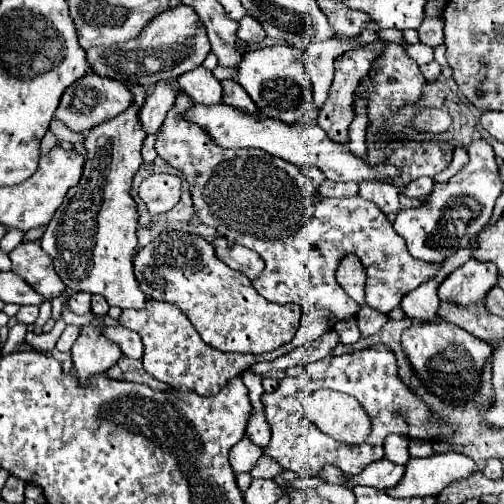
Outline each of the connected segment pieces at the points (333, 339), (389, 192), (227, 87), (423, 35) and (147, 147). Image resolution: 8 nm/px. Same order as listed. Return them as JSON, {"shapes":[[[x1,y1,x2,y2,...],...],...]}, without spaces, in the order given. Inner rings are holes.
{"shapes":[[[330,330,324,336,292,350,290,354,284,354,284,356,276,358,274,362,258,362,256,366,250,366,250,370,256,374,266,374,268,366,276,366,280,370,284,370,284,366,306,366,306,364,318,362,320,358,325,358,336,344,338,344,338,334,334,330]],[[360,182,360,196,364,196,366,200,372,200,386,216,396,214,400,210,400,206,398,206,400,188,396,188,392,184]],[[222,80,222,102,228,106,236,106,238,110,246,110,250,114,258,114,256,104,248,94,244,94,244,88,236,80]],[[432,16,432,18,424,18,424,22,420,24,418,28,418,36,420,36,420,42,422,44,428,44,428,46,440,46,444,42,444,18,440,16]],[[154,134,146,136,144,146,142,146,142,158,144,158,144,162,154,162,154,158,158,156,156,150,154,150,154,142,156,142,156,136]]]}

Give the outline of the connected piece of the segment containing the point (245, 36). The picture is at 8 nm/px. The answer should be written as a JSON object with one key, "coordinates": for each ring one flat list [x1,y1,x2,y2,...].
{"coordinates":[[244,16,240,22,238,22,238,30,236,30,236,36,246,42,246,44,256,44,256,42,262,42,266,38,266,32,264,28,260,26,260,22,256,22,252,16]]}

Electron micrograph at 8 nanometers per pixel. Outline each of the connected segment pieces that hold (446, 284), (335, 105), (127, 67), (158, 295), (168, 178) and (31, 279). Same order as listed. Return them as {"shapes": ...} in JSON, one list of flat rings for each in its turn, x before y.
{"shapes":[[[470,258,464,266,454,270,438,288,440,300,454,300,460,306,480,302,498,282,498,270,492,262,478,262]],[[376,40,368,46,358,46,350,52,344,52,338,60,336,60,336,76,334,76,334,82,330,86,330,94,328,94,328,100,322,104,320,108,320,114,318,114,318,124,326,130,326,134,340,142,340,144,346,144,348,142,348,126,354,118,354,110,352,110,352,102,354,102,354,92,360,84,360,80,368,74,368,70,372,68,372,62,376,60,376,54,380,54,380,50,384,50,384,42,388,40]],[[178,4,176,8,158,14,134,40,116,46,94,46,86,50,88,62,92,64,92,70,96,74,140,86,152,86,160,80,170,78,176,80,180,74,200,66,208,52,210,42,204,24,200,22,196,10,192,10,186,4]],[[176,230,160,234,154,242,140,248,134,258,136,280,140,282,140,288,144,290,144,294,148,298,170,302,170,304,178,306,188,316,192,326,198,330,202,340,222,352,262,354,262,352,276,350,294,338,294,334,298,330,298,322,300,322,300,306,294,306,294,304,278,306,278,304,262,298,254,290,252,280,246,274,240,274,240,272,232,270,230,266,226,266,222,260,218,260,214,246,210,242,206,242,202,236,186,236,186,242,174,242,176,236,178,236]],[[168,172,150,174,138,188,138,196,144,200,150,214,166,214,180,200,182,180]],[[40,240,36,242,20,242,12,252,12,272,24,278,36,292,40,292,46,300,52,300,62,294,64,284,52,266,52,258,40,248]]]}

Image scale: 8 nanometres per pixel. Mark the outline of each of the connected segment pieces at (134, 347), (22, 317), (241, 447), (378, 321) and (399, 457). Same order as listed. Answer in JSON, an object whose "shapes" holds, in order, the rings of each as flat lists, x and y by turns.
{"shapes":[[[118,326,118,328,104,328,104,336,110,338,112,342,116,342,126,356,130,356,134,360,142,360,144,344,140,342,140,336,136,332]],[[22,306,16,316,18,316,18,322,34,324,36,318,38,318,38,306]],[[244,436,238,444,232,446,228,458,234,472,250,472,260,456,262,456,262,448,258,448]],[[360,304,356,320,358,320,358,328,362,332,362,338,368,338,368,336,374,336,380,332,380,328,386,324,388,316,384,316,382,312,378,312,366,304]],[[390,434,384,442,384,458,388,458,394,464,406,464,408,462,408,444,410,440,400,434]]]}

